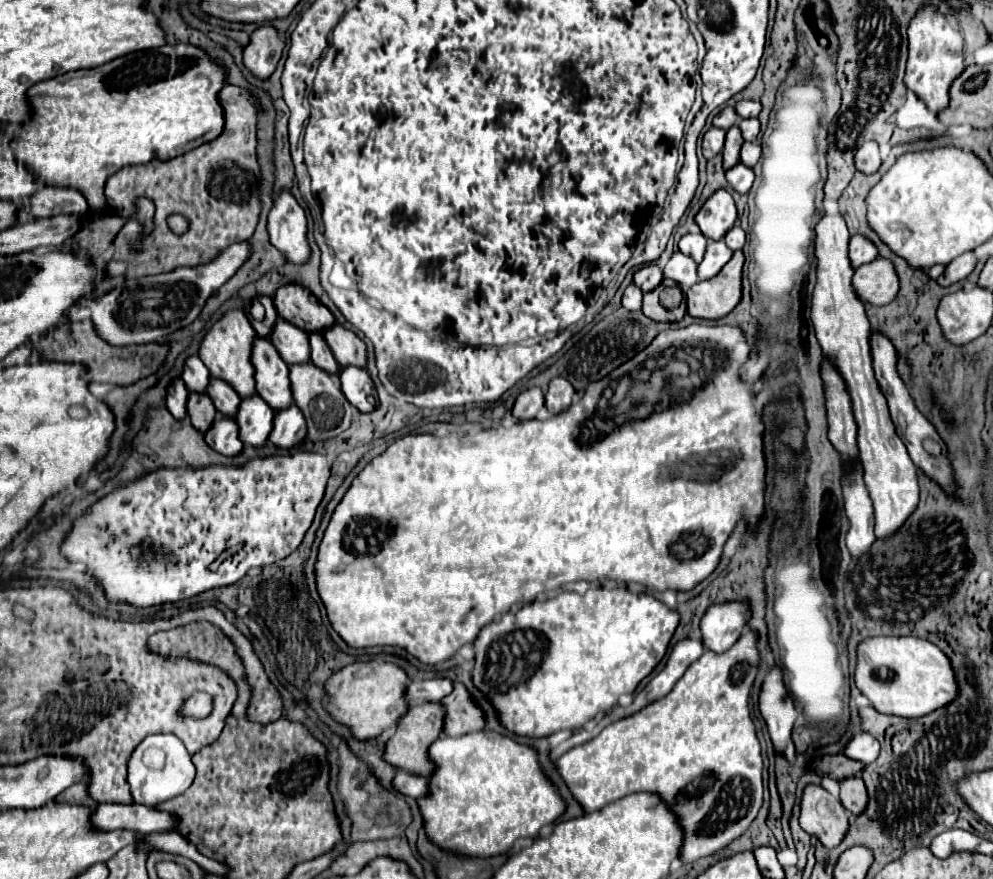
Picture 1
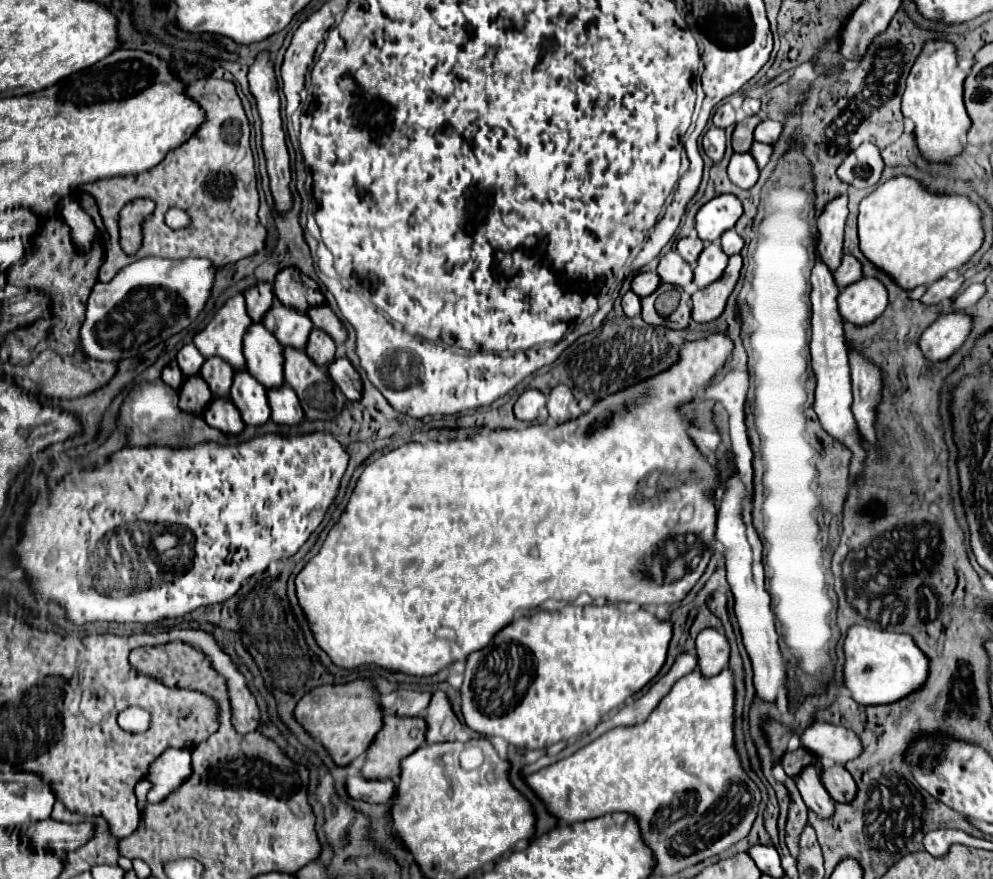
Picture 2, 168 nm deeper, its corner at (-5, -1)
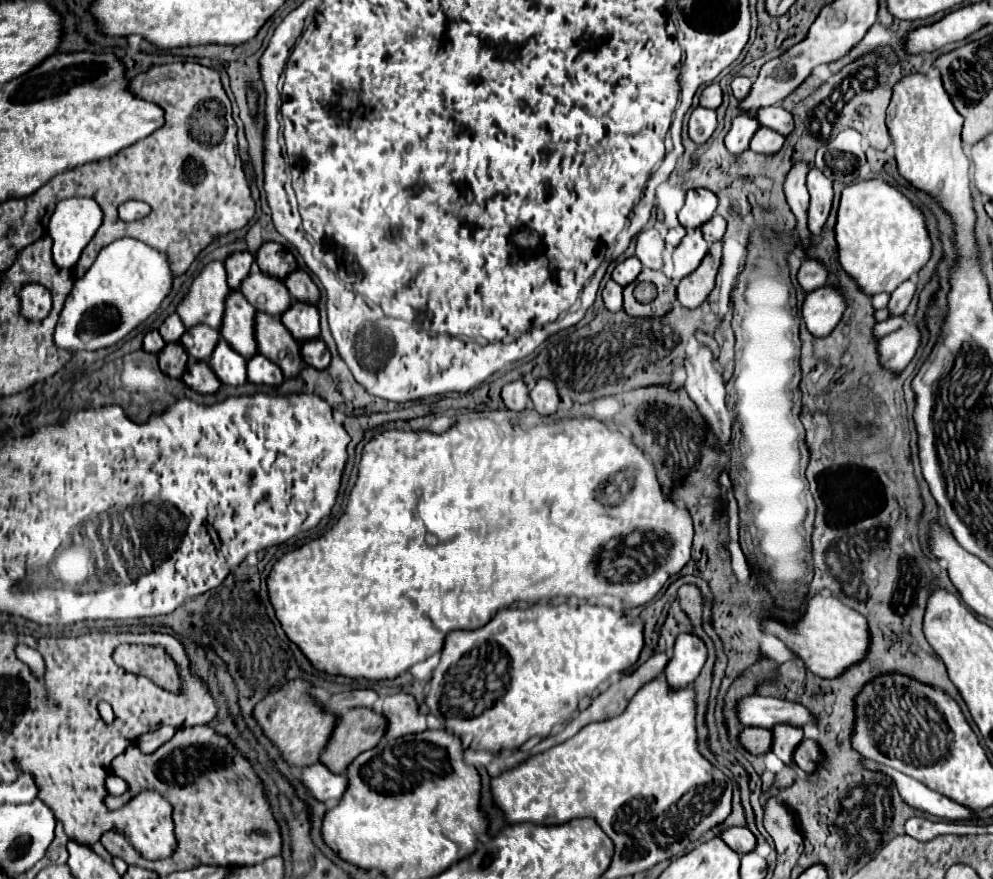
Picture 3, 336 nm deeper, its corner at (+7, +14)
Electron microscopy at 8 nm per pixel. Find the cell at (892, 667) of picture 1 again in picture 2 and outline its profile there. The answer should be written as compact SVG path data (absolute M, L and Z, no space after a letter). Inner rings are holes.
M854 625L848 629L844 641L844 677L846 689L860 705L890 705L906 699L910 693L926 685L930 673L930 659L916 647L906 633L890 633L884 629Z

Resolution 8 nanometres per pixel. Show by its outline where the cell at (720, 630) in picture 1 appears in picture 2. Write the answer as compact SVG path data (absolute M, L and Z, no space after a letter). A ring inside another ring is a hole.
M704 629L696 639L698 669L702 675L718 675L730 657L728 637L718 629Z

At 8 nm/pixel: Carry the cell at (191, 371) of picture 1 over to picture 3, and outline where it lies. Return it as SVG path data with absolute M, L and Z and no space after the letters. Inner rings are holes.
M170 314L162 324L160 324L160 336L164 342L180 342L180 336L186 332L186 326L182 324L178 314Z

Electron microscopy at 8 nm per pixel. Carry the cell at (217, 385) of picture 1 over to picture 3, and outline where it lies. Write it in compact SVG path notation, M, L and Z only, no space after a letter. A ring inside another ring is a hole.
M196 324L194 328L188 328L188 332L182 336L180 342L186 348L188 356L196 360L206 360L206 356L212 356L218 338L220 338L218 330L206 328L206 324Z

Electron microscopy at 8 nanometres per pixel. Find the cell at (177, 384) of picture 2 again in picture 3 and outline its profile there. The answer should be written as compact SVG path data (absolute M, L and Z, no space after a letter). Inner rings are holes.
M152 330L144 336L144 350L146 352L160 352L166 346L166 342L162 340L162 336L158 334L158 330Z

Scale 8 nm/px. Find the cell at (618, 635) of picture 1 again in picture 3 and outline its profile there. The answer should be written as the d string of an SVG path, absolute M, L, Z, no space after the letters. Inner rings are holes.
M536 604L536 606L530 606L526 610L520 610L520 608L506 608L506 610L500 610L496 612L488 624L484 624L482 628L476 628L474 632L450 632L450 636L446 636L446 644L442 648L442 654L440 654L440 664L434 668L432 672L432 680L430 680L430 692L426 694L424 702L428 706L428 712L436 718L442 718L444 720L444 730L464 738L464 736L472 736L472 742L470 742L470 750L488 750L492 754L498 754L502 750L516 750L520 748L526 740L530 740L532 736L542 736L546 738L550 734L550 730L556 726L556 724L562 724L564 720L568 720L572 716L572 712L576 710L576 704L580 698L586 698L590 696L610 674L614 672L624 672L626 668L630 668L638 656L640 656L640 650L644 646L644 636L642 636L642 622L628 622L626 616L622 612L614 612L606 606L568 606L568 604L560 604L560 606L548 606L548 604Z

